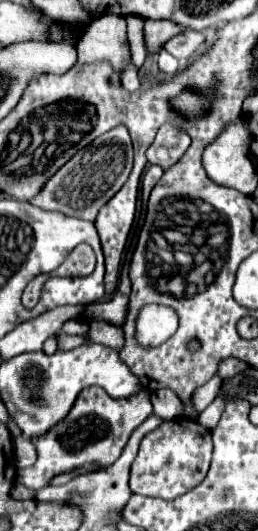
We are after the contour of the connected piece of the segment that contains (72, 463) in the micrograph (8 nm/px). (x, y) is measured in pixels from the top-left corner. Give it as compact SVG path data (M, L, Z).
M88 387L80 393L68 417L64 417L60 425L32 439L38 459L30 469L22 469L18 473L18 481L28 489L36 491L40 487L46 487L52 481L52 477L76 471L86 463L96 463L100 469L104 469L120 457L132 431L140 423L144 423L150 415L152 415L152 403L146 391L138 391L126 399L112 399L104 389Z

